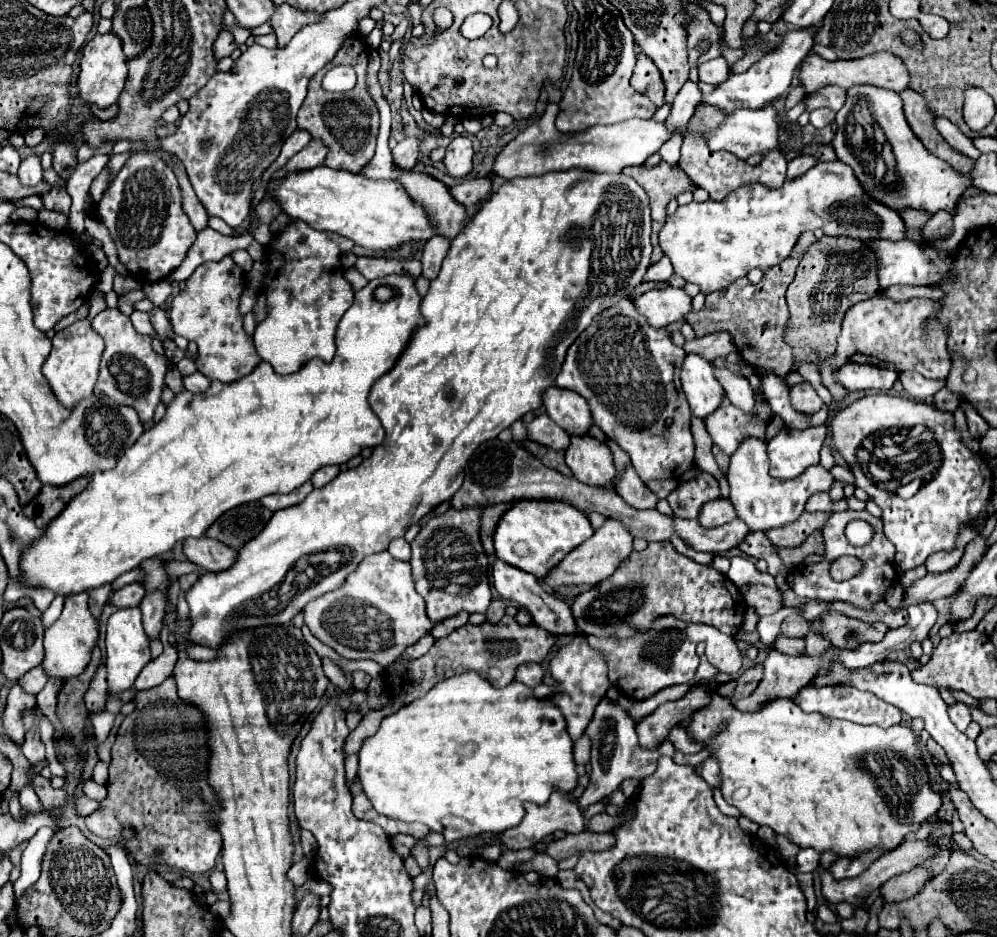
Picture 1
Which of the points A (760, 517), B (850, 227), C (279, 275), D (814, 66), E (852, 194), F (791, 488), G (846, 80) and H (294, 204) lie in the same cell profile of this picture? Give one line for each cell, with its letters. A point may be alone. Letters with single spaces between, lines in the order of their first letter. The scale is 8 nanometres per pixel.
A F
B E
C
D G
H

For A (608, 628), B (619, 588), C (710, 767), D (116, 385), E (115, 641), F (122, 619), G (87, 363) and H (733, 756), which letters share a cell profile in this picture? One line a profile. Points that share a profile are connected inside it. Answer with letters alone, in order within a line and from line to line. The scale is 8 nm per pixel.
A B
C
D
E F
G
H

